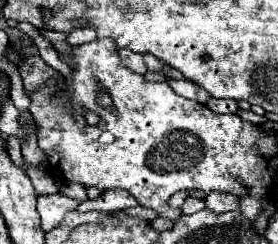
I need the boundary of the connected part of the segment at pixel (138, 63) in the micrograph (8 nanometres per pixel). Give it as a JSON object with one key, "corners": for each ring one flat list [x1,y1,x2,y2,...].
{"corners":[[121,50,119,54,121,54,123,64,125,64,127,68,131,68,133,72,137,72,137,74,145,74,145,72,147,72,147,66,145,66,145,60,143,60,141,54,135,54,135,52,131,52,131,50]]}

